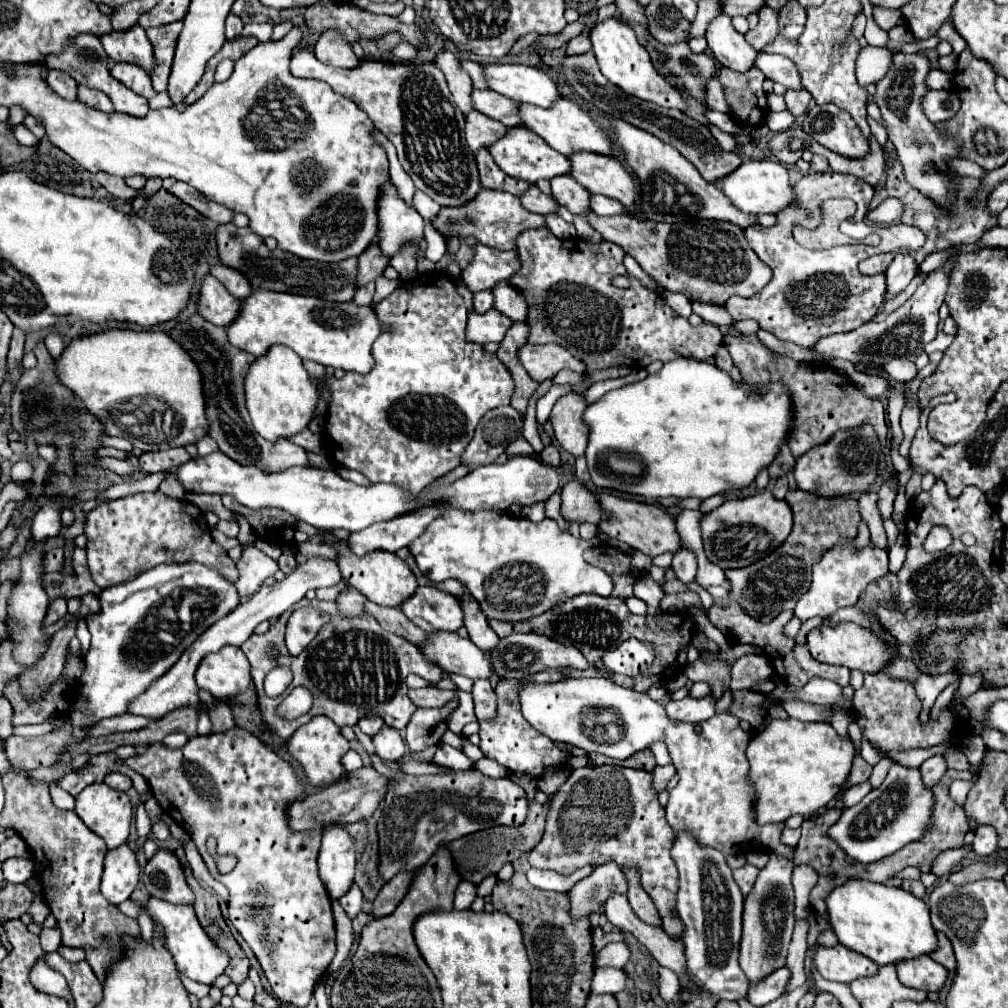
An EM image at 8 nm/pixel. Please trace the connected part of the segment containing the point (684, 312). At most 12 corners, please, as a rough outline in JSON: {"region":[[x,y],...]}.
{"region":[[664,291],[664,301],[684,319],[692,315],[684,295]]}

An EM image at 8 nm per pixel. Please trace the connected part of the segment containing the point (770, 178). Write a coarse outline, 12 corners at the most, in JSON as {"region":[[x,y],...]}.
{"region":[[742,163],[714,185],[744,213],[794,201],[786,167]]}

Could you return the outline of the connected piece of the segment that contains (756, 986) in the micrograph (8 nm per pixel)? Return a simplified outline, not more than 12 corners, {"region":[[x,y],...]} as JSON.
{"region":[[776,969],[750,983],[746,999],[762,1007],[780,997],[790,973]]}

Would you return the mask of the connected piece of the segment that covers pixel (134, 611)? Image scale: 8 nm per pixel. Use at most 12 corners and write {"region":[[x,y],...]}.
{"region":[[200,563],[104,589],[70,709],[126,713],[240,603]]}

